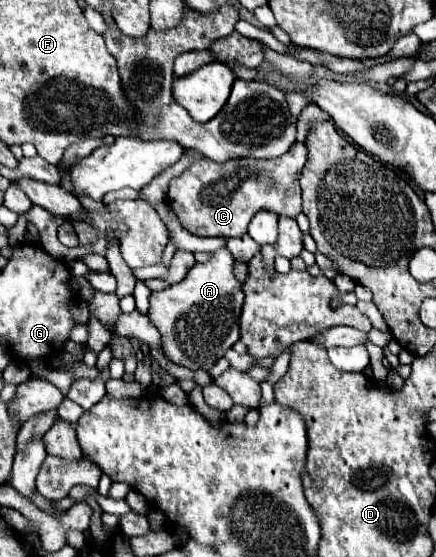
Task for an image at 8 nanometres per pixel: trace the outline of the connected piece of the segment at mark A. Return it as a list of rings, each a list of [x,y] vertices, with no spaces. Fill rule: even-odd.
[[[222,247],[212,255],[212,259],[208,263],[196,263],[188,271],[184,281],[150,295],[148,319],[160,331],[162,349],[172,363],[188,367],[192,371],[198,371],[198,369],[208,371],[238,341],[238,337],[240,337],[238,319],[240,319],[240,311],[242,311],[244,293],[242,293],[242,283],[236,281],[234,273],[232,273],[232,267],[234,267],[234,257],[230,255],[230,251],[226,247]]]

